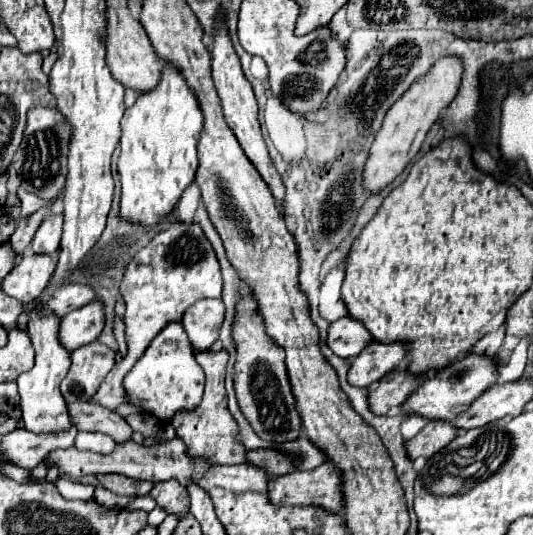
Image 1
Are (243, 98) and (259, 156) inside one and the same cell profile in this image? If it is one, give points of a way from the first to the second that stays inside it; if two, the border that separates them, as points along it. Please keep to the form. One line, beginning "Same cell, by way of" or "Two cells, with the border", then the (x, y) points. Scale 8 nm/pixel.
Same cell, by way of (246, 126)

